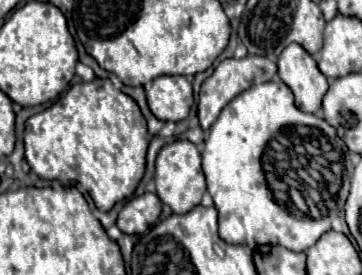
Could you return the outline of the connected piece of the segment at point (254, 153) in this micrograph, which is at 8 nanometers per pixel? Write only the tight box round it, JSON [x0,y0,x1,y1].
[202,82,330,252]

